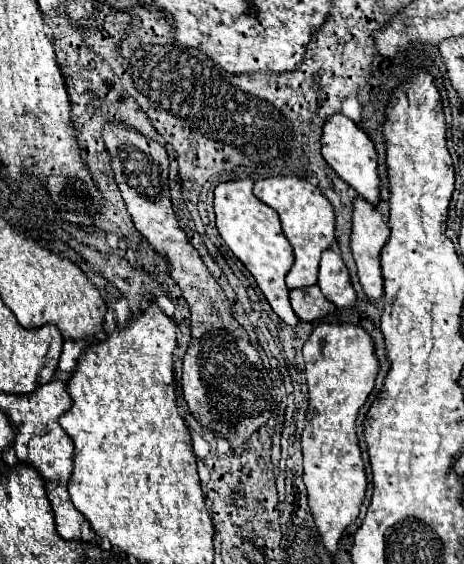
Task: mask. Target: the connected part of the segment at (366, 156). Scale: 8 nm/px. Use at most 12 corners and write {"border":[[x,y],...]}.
{"border":[[342,113],[322,133],[336,175],[378,207],[378,155]]}

